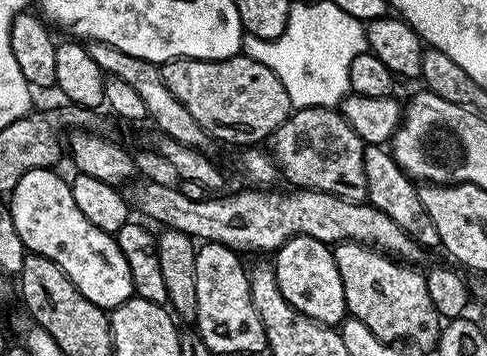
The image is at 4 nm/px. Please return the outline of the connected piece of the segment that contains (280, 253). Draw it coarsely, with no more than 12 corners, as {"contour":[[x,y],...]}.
{"contour":[[296,236],[274,251],[279,291],[332,328],[348,317],[328,243]]}

